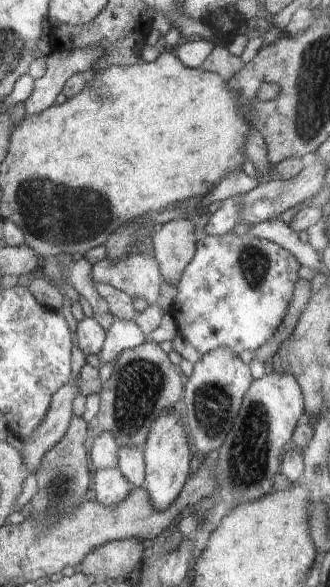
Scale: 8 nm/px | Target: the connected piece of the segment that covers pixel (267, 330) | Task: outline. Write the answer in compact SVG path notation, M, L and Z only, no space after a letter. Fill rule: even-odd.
M232 231L224 235L202 236L195 246L196 251L194 257L186 266L181 280L178 282L178 296L176 296L176 300L174 300L174 303L171 305L171 309L168 311L176 322L178 334L186 340L186 343L189 343L202 355L217 349L227 349L234 355L238 356L243 352L255 352L273 337L275 331L282 324L289 303L293 297L296 283L299 281L298 272L300 268L302 268L301 265L296 261L296 258L288 252L288 250L285 250L277 243L268 241L267 239L255 238L254 236L246 234L238 236L238 234L234 234Z

